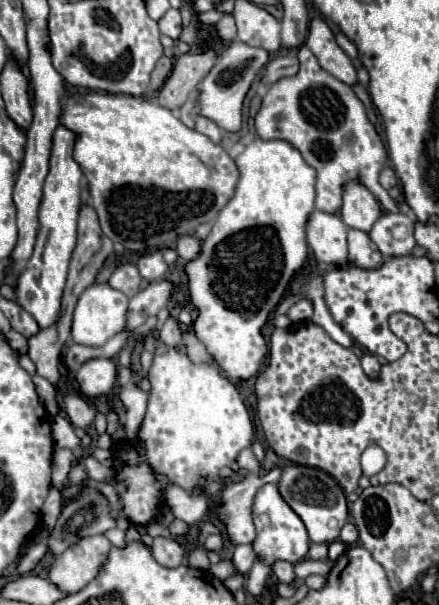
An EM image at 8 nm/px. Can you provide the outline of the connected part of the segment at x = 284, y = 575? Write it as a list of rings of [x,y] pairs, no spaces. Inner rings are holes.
[[[279,561],[279,565],[275,565],[273,573],[277,575],[277,579],[279,579],[281,583],[287,583],[287,585],[291,585],[291,583],[297,579],[297,577],[295,577],[295,571],[293,571],[293,565],[287,563],[287,561]]]

